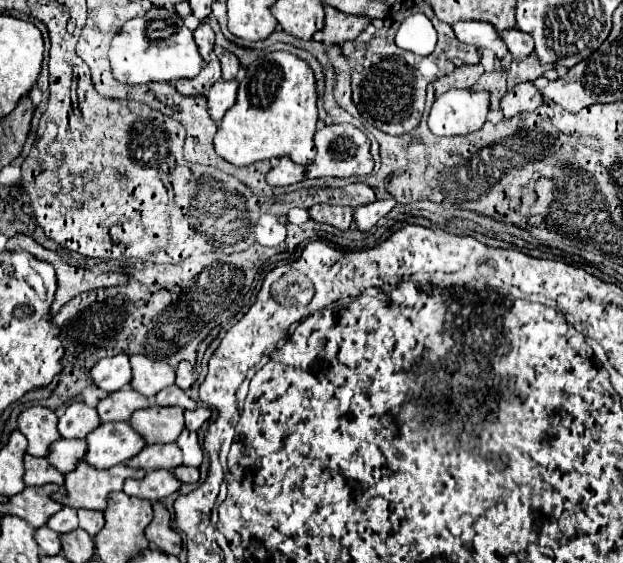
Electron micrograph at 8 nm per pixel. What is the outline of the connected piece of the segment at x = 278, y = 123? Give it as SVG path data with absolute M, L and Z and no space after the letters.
M277 50L277 52L269 52L257 58L251 66L247 66L245 80L241 80L239 90L237 90L235 106L227 110L227 114L223 116L219 124L219 130L213 140L215 152L235 166L247 166L257 160L271 160L271 158L281 158L281 156L289 156L297 164L311 164L315 160L313 134L319 120L317 116L319 96L317 96L315 82L317 80L311 66L291 52Z

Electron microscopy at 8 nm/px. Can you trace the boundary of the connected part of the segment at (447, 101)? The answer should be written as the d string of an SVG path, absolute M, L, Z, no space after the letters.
M453 88L441 94L429 112L429 128L437 136L457 136L479 130L487 122L491 94L485 90Z

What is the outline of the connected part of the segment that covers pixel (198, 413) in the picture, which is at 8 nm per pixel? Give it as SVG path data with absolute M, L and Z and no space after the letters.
M195 408L195 410L185 410L185 428L189 430L199 430L203 426L203 422L207 422L211 418L211 410L209 408Z

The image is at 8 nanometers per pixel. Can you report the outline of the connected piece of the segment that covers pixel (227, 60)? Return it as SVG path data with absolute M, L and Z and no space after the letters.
M215 46L215 54L217 54L217 58L221 60L221 68L223 68L223 78L225 80L233 80L235 76L237 76L237 72L239 72L239 58L235 58L229 50L223 50L223 48L219 48L219 46Z

